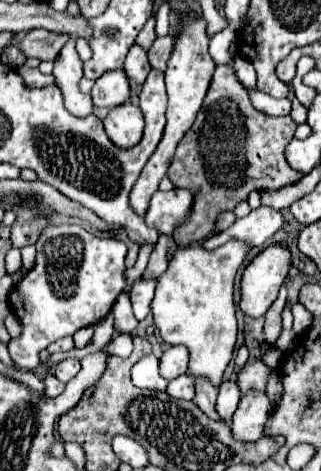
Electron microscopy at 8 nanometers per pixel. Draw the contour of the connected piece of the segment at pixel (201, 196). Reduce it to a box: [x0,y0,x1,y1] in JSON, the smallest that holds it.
[168,65,300,247]

